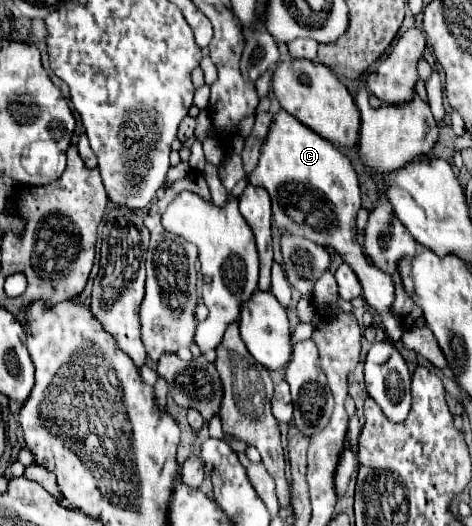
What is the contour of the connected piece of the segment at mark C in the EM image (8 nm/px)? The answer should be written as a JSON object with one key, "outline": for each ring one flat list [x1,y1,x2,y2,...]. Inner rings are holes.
{"outline":[[280,109,278,113,274,113,274,121,270,125,270,133,266,135,266,139,262,143,260,161,258,161,256,169,252,173,248,173,246,177,248,177,248,183,264,187,270,193,272,207,274,207,272,209,274,221,278,223,278,227,282,231,286,229,286,231,290,231,294,235,302,235,302,237,318,243,318,245,324,245,324,247,330,245,344,259,344,263,348,263,352,267,352,271,358,275,358,279,362,283,362,291,364,291,366,303,380,317,380,327,386,333,386,341,390,341,392,345,400,343,402,327,398,325,398,321,390,313,390,305,394,303,394,281,392,281,392,275,376,269,374,265,368,265,364,249,362,249,362,245,358,245,358,239,356,239,356,213,360,209,360,189,358,189,358,177,356,177,348,157,342,155,340,149,336,149,330,141,322,139,320,135,310,131,306,125,298,123,298,119,294,119,290,113]]}

